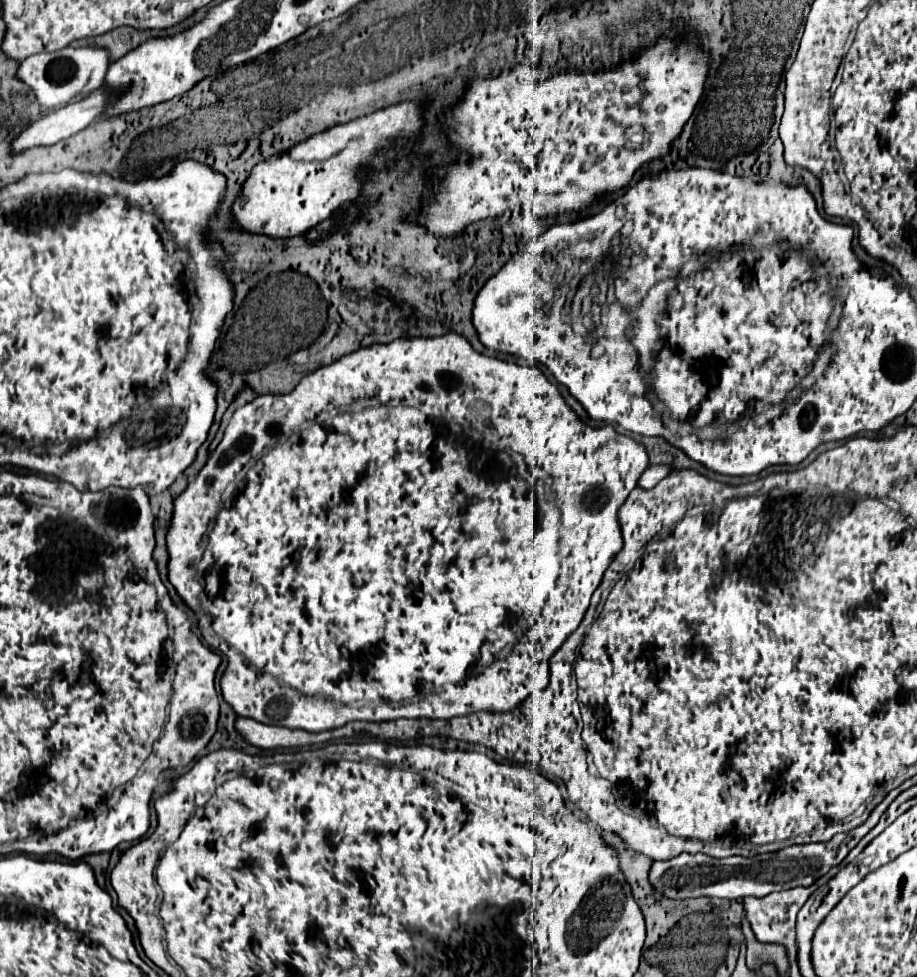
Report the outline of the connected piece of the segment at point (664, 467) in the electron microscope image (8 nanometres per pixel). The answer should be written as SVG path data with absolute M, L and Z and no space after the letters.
M655 464L655 466L649 466L643 476L639 478L639 486L643 488L653 488L659 480L663 480L667 474L671 472L671 464Z

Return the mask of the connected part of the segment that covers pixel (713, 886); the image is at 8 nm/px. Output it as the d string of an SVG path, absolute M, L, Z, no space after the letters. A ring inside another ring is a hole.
M895 790L871 812L869 820L861 824L857 830L851 830L847 834L837 834L829 842L821 844L795 844L789 848L783 848L779 852L767 852L767 854L757 854L757 856L729 856L729 858L711 858L707 854L679 854L671 860L665 862L653 862L649 870L649 882L655 888L657 894L663 894L665 898L671 900L685 900L685 898L701 898L701 896L717 896L717 898L743 898L743 896L767 896L771 892L779 890L789 890L795 886L811 886L817 878L827 874L831 866L839 864L849 850L879 822L881 814L887 810L891 804L891 796ZM835 842L839 848L833 848Z

